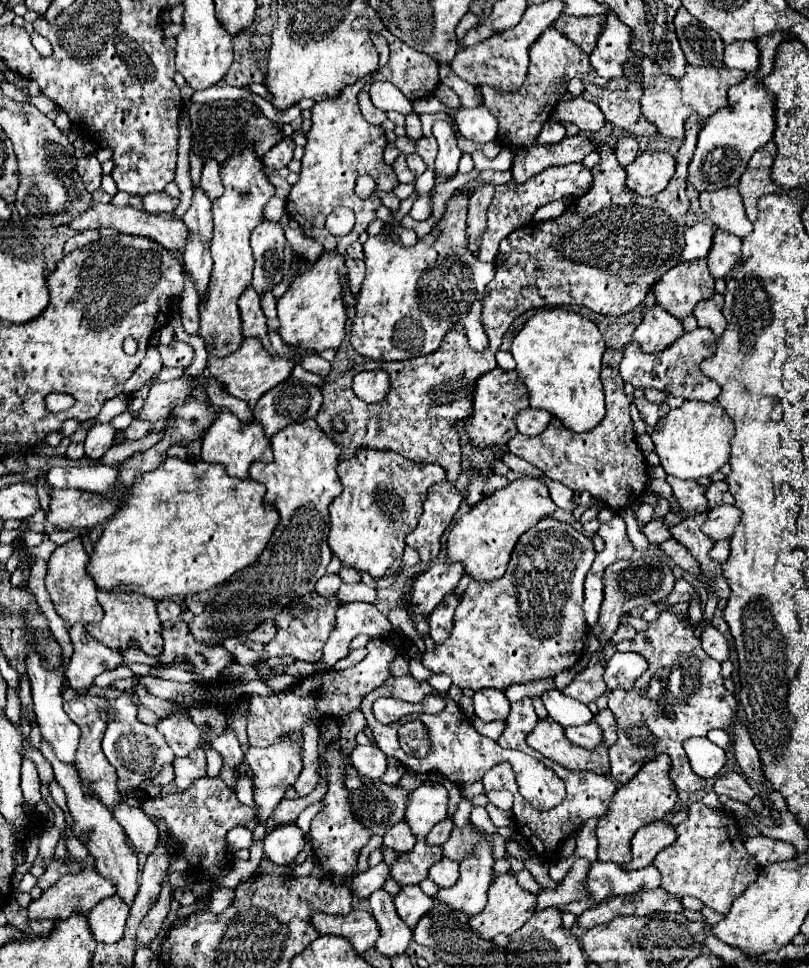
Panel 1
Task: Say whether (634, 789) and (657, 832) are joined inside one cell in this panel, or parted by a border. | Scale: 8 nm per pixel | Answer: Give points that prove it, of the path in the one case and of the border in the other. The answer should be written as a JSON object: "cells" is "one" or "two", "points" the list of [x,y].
{"cells":"two","points":[[623,865],[630,863],[632,860],[631,840],[636,831],[656,821],[662,821]]}

